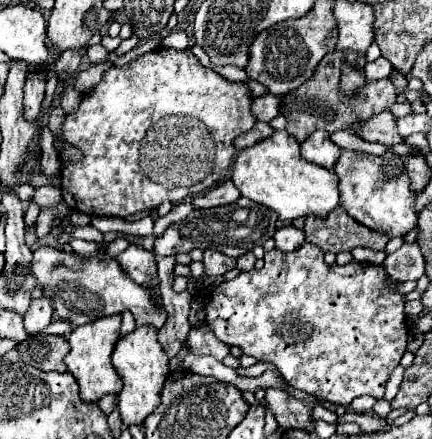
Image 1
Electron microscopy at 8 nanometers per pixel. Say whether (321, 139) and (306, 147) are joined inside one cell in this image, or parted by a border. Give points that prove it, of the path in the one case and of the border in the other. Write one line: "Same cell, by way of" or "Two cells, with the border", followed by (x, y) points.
Same cell, by way of (313, 141)

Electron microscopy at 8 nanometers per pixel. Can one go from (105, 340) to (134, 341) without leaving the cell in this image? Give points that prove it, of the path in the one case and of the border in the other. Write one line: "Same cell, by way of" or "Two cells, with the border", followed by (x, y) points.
Two cells, with the border (117, 397), (122, 390), (122, 380), (113, 366), (111, 356), (120, 335)

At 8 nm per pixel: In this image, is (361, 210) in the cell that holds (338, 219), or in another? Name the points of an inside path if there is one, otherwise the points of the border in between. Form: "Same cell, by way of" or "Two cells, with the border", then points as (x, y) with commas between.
Two cells, with the border (340, 205), (353, 220), (356, 220), (359, 224), (364, 224), (367, 228), (378, 232), (380, 235), (388, 236), (390, 239)

